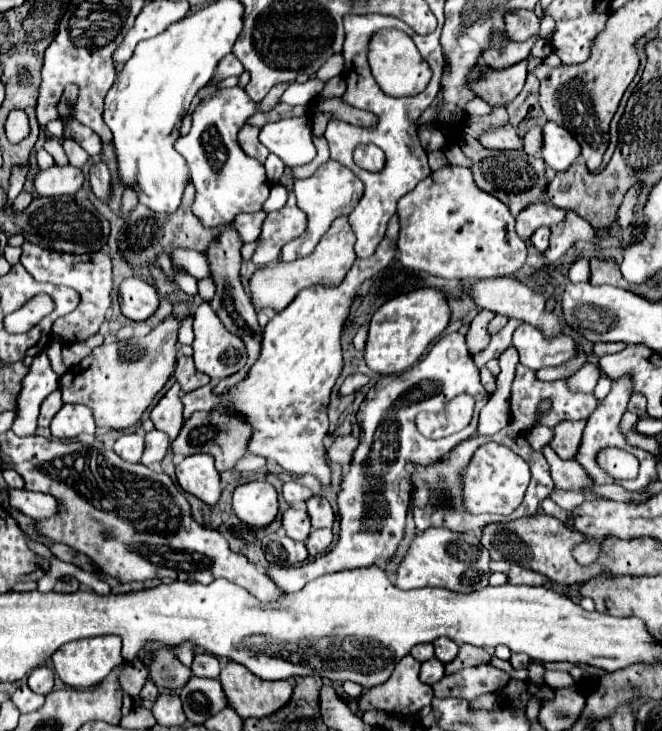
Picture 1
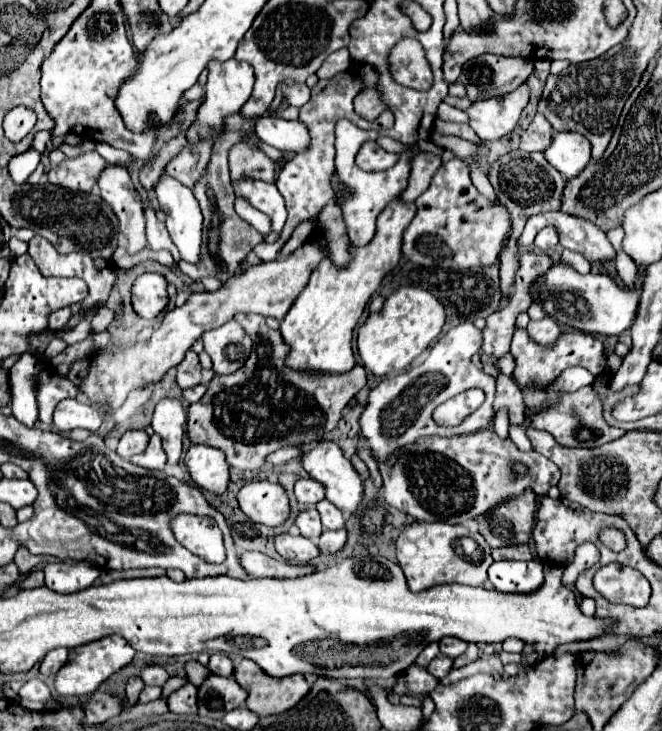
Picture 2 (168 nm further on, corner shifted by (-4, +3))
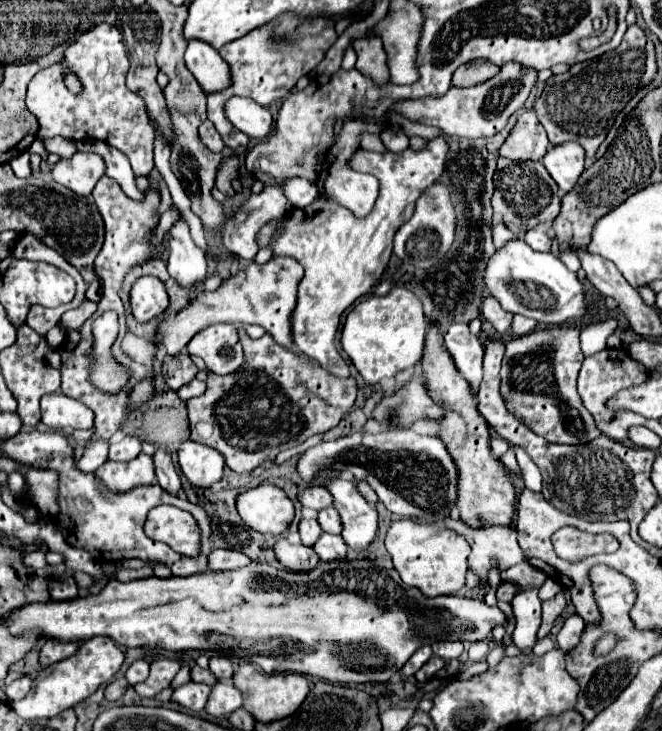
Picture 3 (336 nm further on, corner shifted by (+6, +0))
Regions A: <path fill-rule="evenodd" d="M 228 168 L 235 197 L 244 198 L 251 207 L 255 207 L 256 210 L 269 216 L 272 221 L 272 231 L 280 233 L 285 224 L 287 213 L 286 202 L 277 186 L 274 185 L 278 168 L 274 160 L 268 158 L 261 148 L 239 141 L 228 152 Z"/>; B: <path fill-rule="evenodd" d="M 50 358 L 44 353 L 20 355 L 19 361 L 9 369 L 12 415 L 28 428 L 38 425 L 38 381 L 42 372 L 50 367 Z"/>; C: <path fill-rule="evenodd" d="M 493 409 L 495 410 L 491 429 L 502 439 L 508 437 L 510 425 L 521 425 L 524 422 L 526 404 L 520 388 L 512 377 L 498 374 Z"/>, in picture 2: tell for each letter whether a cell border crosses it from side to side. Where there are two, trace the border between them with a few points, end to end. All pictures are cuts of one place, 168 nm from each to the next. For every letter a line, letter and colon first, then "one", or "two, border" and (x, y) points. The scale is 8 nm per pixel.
A: two, border (232, 181), (241, 176), (249, 176), (273, 185)
B: one
C: two, border (495, 411), (504, 408), (507, 411), (510, 424)

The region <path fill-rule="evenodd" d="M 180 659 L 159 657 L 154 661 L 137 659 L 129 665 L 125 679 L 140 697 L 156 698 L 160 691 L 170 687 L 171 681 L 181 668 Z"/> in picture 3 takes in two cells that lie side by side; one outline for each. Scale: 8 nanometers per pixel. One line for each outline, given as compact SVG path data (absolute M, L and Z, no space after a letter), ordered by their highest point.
M159 657L150 661L150 672L145 681L134 685L135 691L140 697L156 698L160 691L170 687L171 681L181 668L180 659L166 659Z
M147 658L137 659L128 668L127 673L125 673L125 679L129 682L129 686L134 686L147 679L150 672L150 661Z

